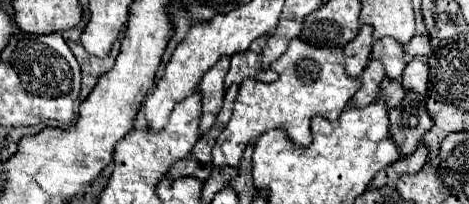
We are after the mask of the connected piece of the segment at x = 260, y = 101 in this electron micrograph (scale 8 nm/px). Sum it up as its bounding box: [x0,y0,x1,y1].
[213,37,361,167]

